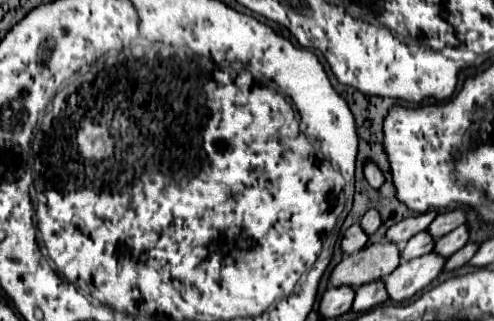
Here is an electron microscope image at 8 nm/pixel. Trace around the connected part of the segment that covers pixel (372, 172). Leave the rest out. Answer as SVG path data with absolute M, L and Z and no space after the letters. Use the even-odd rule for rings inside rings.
M372 161L366 163L366 167L364 167L364 175L366 175L368 183L370 183L374 189L380 189L380 187L384 185L384 175L382 175L382 171L380 171Z

